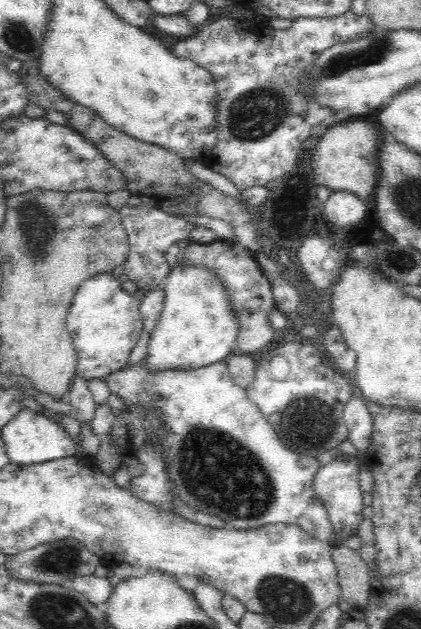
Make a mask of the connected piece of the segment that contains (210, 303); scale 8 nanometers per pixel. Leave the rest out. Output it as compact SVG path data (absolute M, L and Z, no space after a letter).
M182 263L171 266L171 270L164 281L163 290L165 300L154 331L150 333L148 354L144 364L148 372L165 369L198 369L207 365L226 360L234 353L238 335L238 318L234 316L234 309L230 304L230 296L222 282L212 270L204 266L184 266Z

